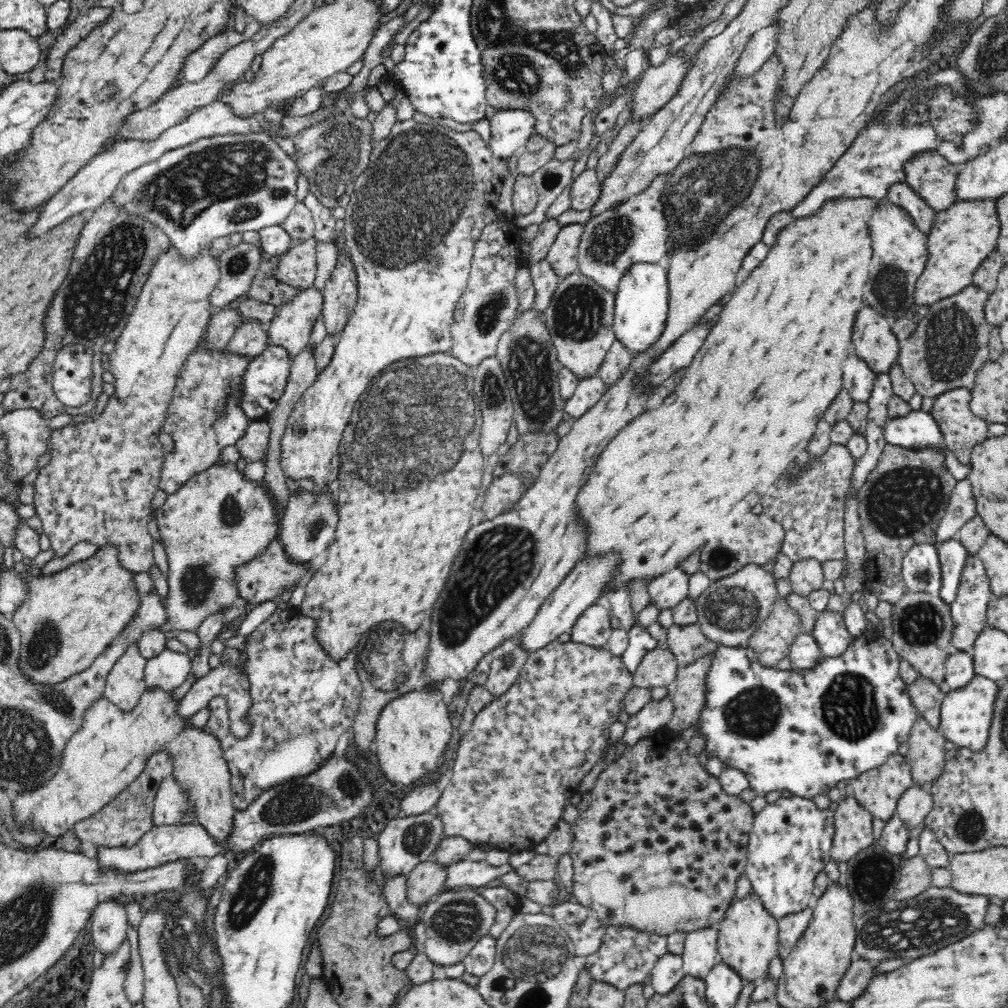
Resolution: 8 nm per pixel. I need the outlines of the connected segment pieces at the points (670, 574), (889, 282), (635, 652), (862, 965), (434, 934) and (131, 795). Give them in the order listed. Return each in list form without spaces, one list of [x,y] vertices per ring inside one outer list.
[[[678,567],[666,570],[654,578],[648,586],[650,603],[656,604],[661,611],[673,609],[688,596],[689,575]]]
[[[884,201],[876,210],[876,216],[870,218],[870,237],[874,242],[872,258],[872,276],[864,288],[868,304],[889,320],[907,316],[914,306],[916,280],[924,272],[928,260],[926,234],[923,233],[910,215],[900,207]]]
[[[637,616],[634,626],[627,633],[629,643],[626,650],[621,654],[621,659],[628,671],[634,674],[643,656],[658,646],[658,640],[652,637],[648,629],[638,623]]]
[[[862,958],[851,962],[844,978],[836,988],[836,998],[848,1002],[858,998],[860,994],[864,994],[870,980],[876,976],[874,965],[877,964],[878,962],[870,962],[868,959]]]
[[[443,890],[422,907],[421,919],[425,925],[424,952],[438,966],[462,961],[472,947],[489,934],[497,912],[494,906],[477,891]]]
[[[158,750],[150,756],[144,770],[116,798],[108,801],[94,816],[77,822],[74,826],[76,836],[83,842],[91,842],[97,847],[132,848],[154,825],[154,800],[164,778],[173,774],[172,757]]]

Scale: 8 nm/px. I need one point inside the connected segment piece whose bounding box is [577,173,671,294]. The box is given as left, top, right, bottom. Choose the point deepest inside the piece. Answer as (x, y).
(637, 231)

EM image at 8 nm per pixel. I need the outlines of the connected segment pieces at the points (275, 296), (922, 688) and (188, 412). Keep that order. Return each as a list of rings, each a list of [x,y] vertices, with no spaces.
[[[263,259],[260,268],[251,282],[251,286],[242,298],[256,299],[262,303],[270,303],[272,305],[283,305],[292,300],[300,290],[292,285],[278,281],[274,277],[275,259],[268,261]]]
[[[922,675],[907,686],[907,692],[919,714],[924,717],[934,728],[939,729],[940,706],[946,697],[944,692],[935,683]]]
[[[201,340],[196,350],[184,361],[161,428],[173,441],[171,452],[165,453],[158,484],[158,488],[166,494],[174,494],[192,476],[218,464],[222,450],[236,444],[246,434],[252,420],[246,417],[240,402],[242,380],[252,359],[248,355],[205,348]]]

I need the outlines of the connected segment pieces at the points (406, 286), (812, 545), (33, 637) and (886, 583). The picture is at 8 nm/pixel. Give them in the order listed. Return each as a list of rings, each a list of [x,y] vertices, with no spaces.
[[[414,119],[396,121],[390,134],[375,144],[371,152],[368,168],[360,174],[356,189],[350,196],[350,202],[345,208],[345,227],[343,229],[345,248],[351,256],[357,274],[356,308],[353,308],[344,330],[338,336],[337,346],[330,364],[327,364],[320,374],[317,374],[316,380],[303,392],[300,400],[296,402],[296,406],[292,408],[290,416],[288,416],[288,424],[285,426],[286,430],[284,430],[284,436],[282,436],[282,442],[280,442],[282,443],[280,465],[282,465],[282,471],[284,471],[286,478],[292,478],[293,480],[313,478],[315,481],[314,487],[318,485],[327,488],[339,476],[340,442],[346,427],[349,425],[351,412],[355,407],[356,401],[366,390],[374,376],[389,364],[396,362],[396,360],[412,358],[412,356],[424,356],[424,354],[432,354],[432,352],[446,352],[451,349],[451,326],[456,304],[464,294],[466,286],[468,286],[476,241],[480,238],[482,229],[494,221],[502,212],[499,201],[501,200],[503,189],[503,177],[506,174],[509,174],[507,162],[505,159],[498,158],[492,154],[492,149],[480,138],[478,132],[474,132],[474,130],[470,130],[470,132],[455,132],[450,128],[443,128],[434,120],[428,123],[416,122]]]
[[[832,443],[818,458],[797,460],[760,498],[761,513],[784,527],[781,554],[793,563],[815,559],[820,563],[846,559],[844,538],[844,498],[856,459],[842,444]]]
[[[102,546],[94,556],[72,564],[54,576],[36,576],[29,583],[29,595],[11,620],[21,634],[20,669],[37,684],[59,685],[70,676],[86,670],[139,612],[142,595],[134,582],[135,573],[123,568],[116,546]]]
[[[887,443],[876,468],[868,474],[866,482],[858,490],[858,515],[866,548],[864,592],[872,592],[879,601],[892,604],[901,600],[904,596],[904,588],[901,585],[903,559],[916,545],[936,544],[937,528],[956,483],[954,475],[945,466],[945,456],[937,448],[909,449]]]

